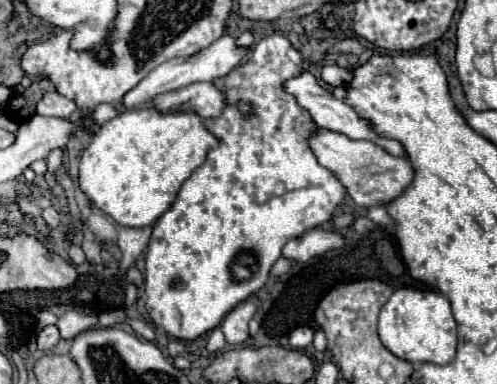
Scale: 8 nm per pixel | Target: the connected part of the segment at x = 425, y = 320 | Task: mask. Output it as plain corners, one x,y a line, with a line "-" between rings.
399,288
379,314
379,338
389,352
411,364
451,364
457,352
457,326
449,300
437,290

